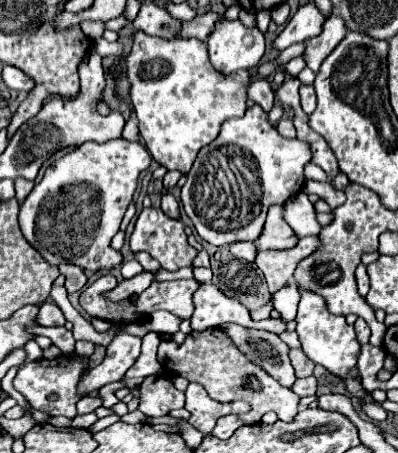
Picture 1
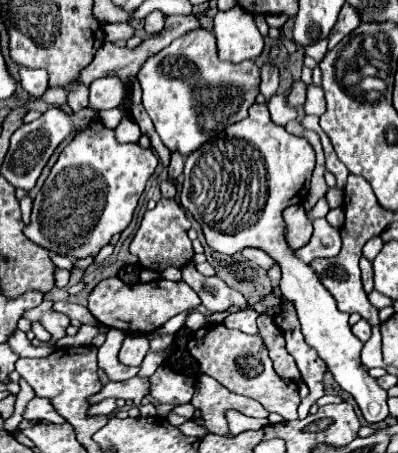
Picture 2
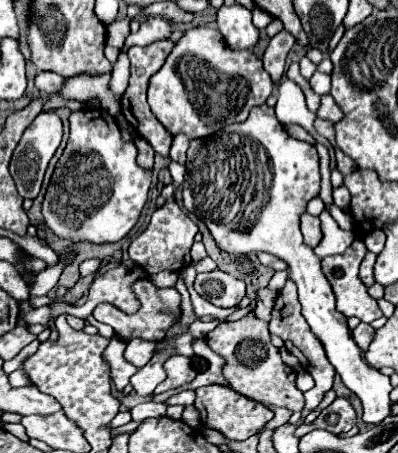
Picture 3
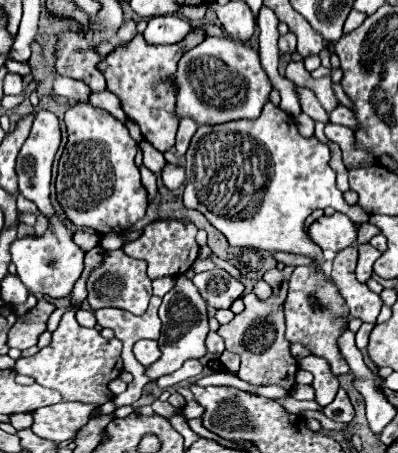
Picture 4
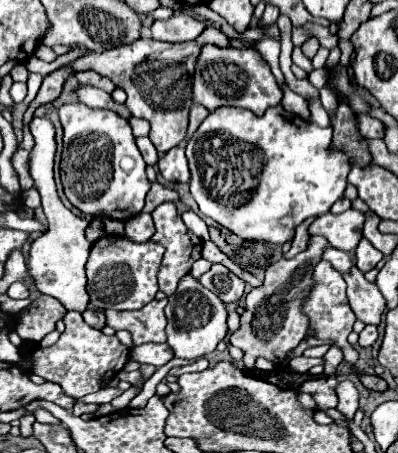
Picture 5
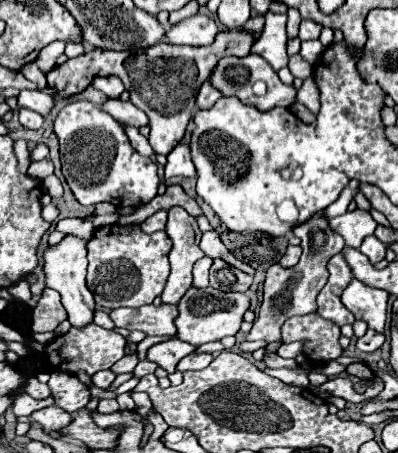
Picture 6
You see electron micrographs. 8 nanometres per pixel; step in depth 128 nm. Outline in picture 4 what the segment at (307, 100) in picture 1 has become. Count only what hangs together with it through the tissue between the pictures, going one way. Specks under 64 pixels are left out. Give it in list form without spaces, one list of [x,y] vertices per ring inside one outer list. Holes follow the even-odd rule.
[[[338,106],[334,112],[330,112],[330,122],[340,124],[340,126],[348,126],[352,130],[356,130],[356,126],[358,126],[358,120],[356,120],[354,112],[346,106]]]

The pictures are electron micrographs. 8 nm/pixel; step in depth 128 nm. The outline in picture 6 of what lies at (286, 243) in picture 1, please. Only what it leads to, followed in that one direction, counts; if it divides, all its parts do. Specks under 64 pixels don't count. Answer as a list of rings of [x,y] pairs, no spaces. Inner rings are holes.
[[[356,208],[354,212],[346,212],[342,216],[336,216],[330,220],[332,230],[336,230],[340,236],[344,236],[346,244],[352,248],[358,248],[366,236],[372,236],[376,230],[376,222],[370,216],[370,212]]]

